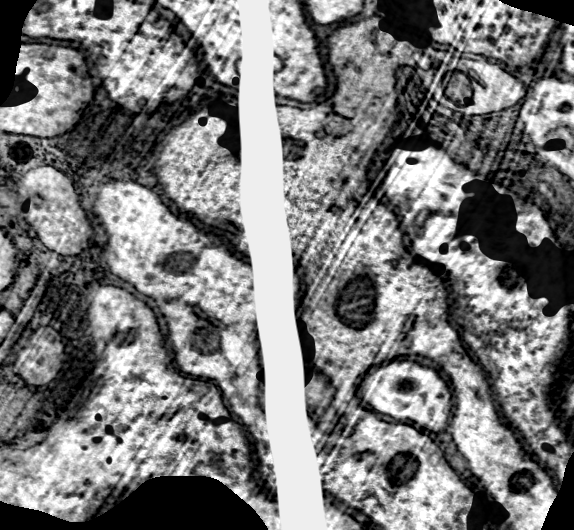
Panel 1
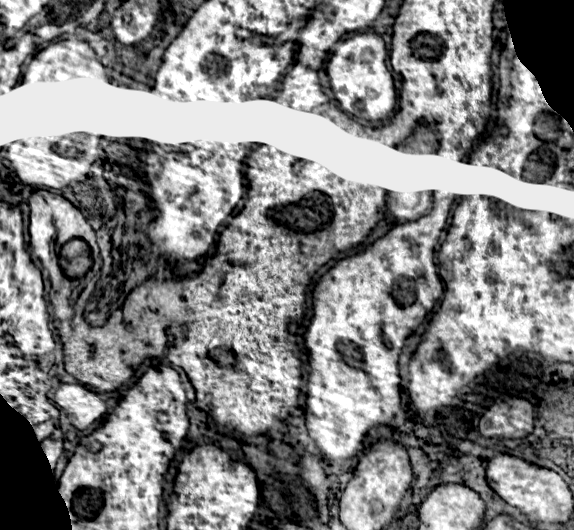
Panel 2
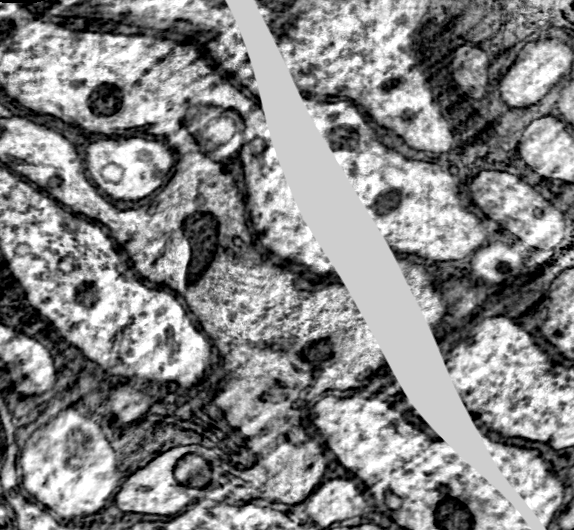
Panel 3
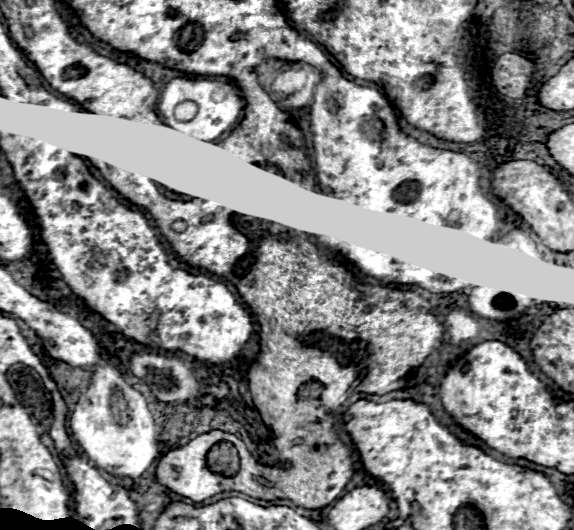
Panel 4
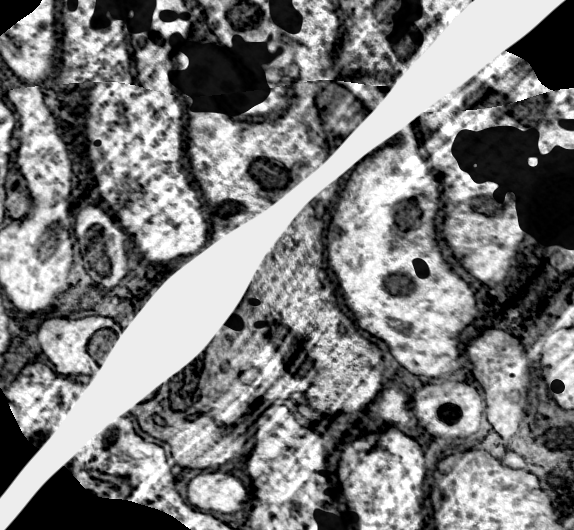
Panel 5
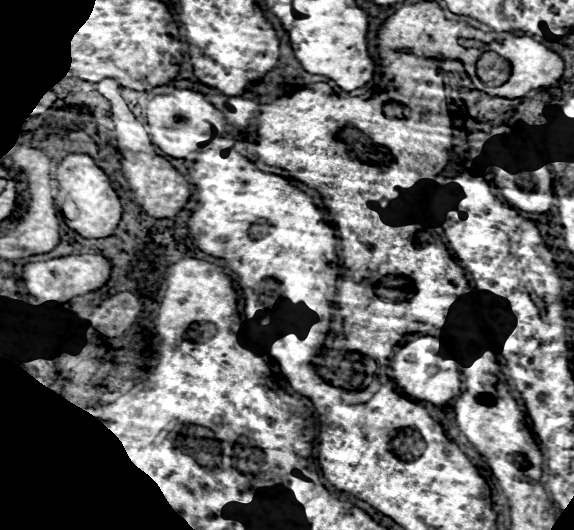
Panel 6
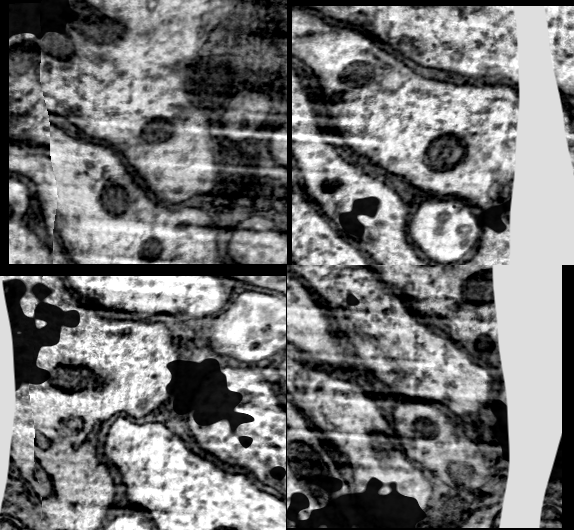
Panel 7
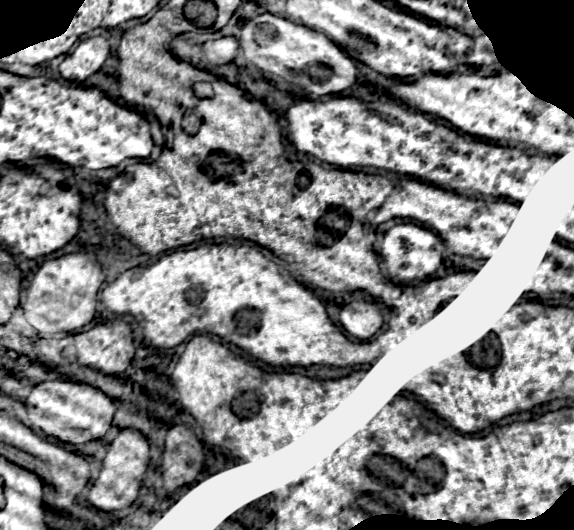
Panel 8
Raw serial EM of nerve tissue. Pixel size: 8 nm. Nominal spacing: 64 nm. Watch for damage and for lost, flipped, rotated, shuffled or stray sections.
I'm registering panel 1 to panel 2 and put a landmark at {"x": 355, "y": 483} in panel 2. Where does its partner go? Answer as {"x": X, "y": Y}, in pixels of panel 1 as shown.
{"x": 74, "y": 197}

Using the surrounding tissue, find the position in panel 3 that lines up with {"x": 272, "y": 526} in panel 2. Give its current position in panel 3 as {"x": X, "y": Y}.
{"x": 545, "y": 314}

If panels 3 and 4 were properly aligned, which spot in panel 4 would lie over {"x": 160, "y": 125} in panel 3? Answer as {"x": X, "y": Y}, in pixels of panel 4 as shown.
{"x": 236, "y": 66}

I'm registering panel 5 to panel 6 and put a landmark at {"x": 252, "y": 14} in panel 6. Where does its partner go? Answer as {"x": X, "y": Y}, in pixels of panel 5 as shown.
{"x": 355, "y": 498}

